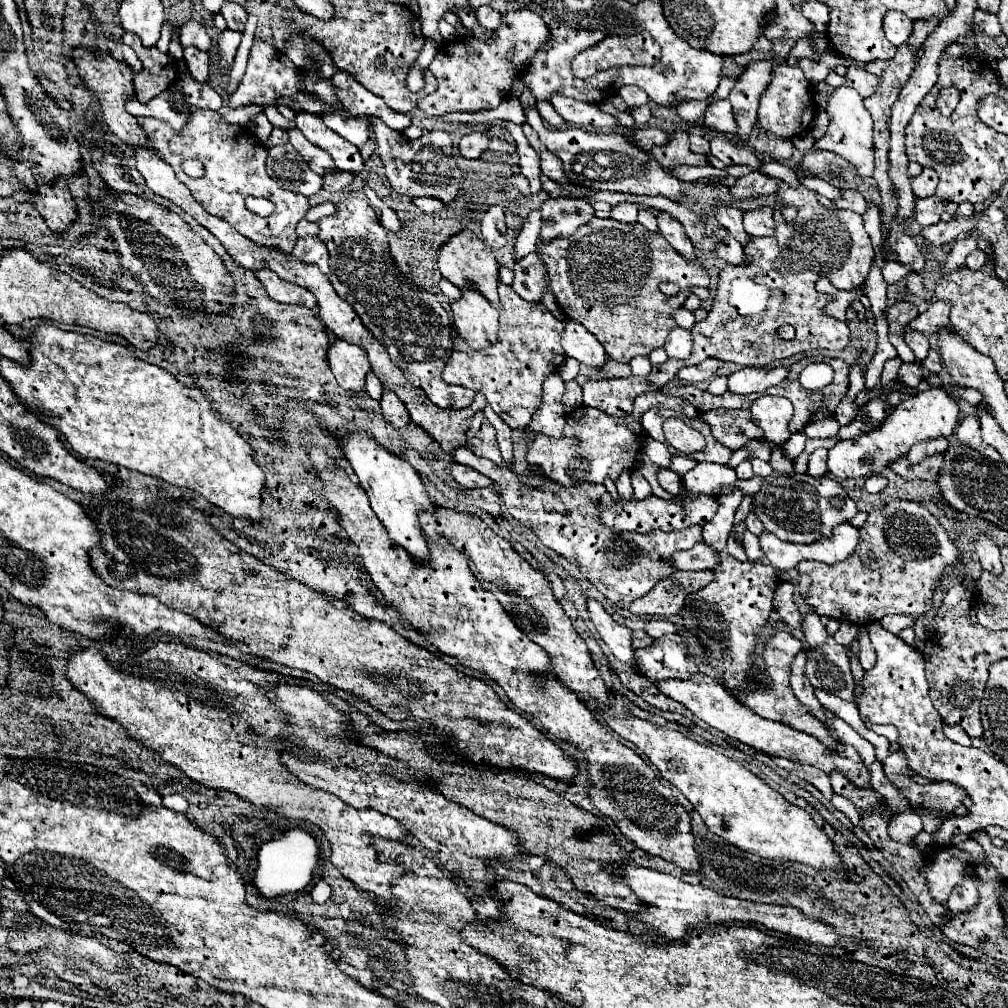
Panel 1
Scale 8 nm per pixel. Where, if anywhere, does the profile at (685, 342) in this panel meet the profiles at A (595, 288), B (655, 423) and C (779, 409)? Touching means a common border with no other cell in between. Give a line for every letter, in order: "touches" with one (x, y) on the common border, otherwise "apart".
A: touches (667, 335)
B: apart
C: apart

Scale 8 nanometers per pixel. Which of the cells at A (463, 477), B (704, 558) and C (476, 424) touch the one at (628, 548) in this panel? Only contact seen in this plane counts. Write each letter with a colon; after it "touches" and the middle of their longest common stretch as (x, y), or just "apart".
A: touches (475, 471)
B: touches (679, 550)
C: touches (484, 457)

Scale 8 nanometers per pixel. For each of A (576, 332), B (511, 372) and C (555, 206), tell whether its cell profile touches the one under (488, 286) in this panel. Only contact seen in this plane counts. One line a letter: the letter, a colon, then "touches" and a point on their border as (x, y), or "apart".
A: apart
B: touches (499, 296)
C: apart

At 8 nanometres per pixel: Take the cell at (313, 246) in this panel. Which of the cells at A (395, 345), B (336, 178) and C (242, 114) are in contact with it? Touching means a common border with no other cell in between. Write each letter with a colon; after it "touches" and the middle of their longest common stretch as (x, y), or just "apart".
A: touches (328, 253)
B: apart
C: apart

